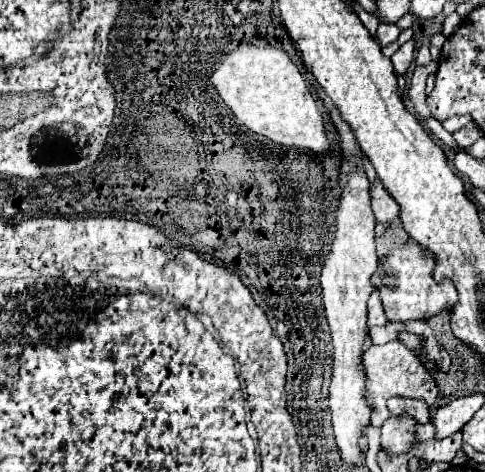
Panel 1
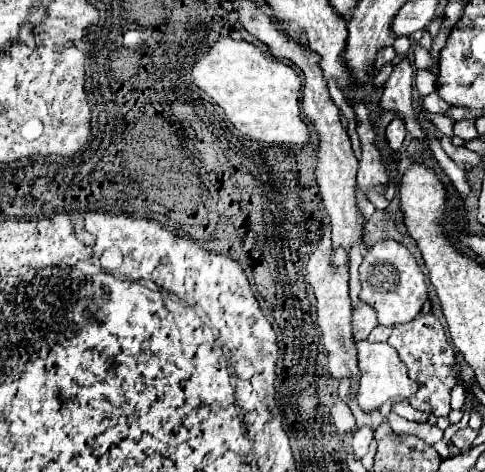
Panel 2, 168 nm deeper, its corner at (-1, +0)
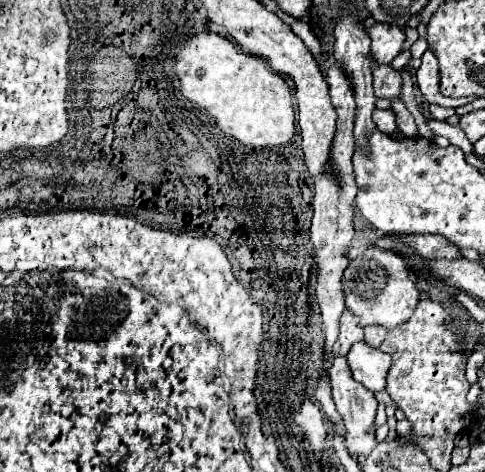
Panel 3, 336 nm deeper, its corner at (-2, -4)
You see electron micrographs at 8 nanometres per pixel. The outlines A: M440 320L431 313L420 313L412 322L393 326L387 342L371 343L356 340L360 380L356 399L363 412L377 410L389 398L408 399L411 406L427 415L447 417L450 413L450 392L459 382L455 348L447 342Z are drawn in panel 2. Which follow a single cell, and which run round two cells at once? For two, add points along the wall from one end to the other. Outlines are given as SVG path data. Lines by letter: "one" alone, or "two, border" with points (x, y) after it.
A: two, border (387, 341), (406, 366), (408, 376), (417, 383), (415, 393), (408, 399)

